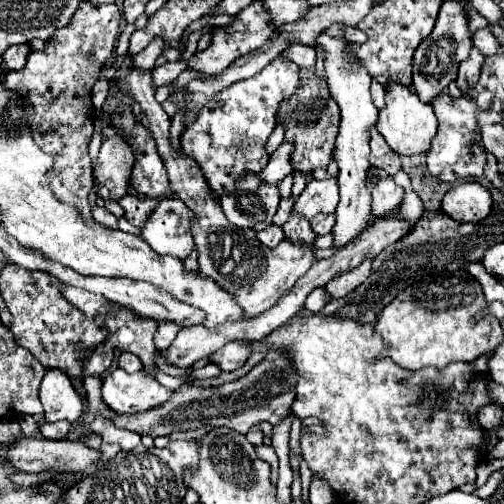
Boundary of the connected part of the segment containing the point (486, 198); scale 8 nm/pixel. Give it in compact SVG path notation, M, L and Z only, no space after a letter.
M465 182L443 196L441 210L457 222L479 222L491 212L493 200L489 190L479 182Z

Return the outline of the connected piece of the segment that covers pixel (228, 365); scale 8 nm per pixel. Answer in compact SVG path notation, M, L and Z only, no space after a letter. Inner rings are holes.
M227 342L223 348L209 356L209 362L217 364L225 372L231 372L235 368L241 368L247 358L249 354L247 350L243 350L243 346L239 346L239 342Z

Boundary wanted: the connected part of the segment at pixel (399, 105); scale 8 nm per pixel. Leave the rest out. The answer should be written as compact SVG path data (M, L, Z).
M389 82L385 86L385 106L379 110L377 130L397 154L413 156L427 152L431 148L431 140L437 134L437 118L433 114L433 108L421 102L417 94L413 94L407 86Z

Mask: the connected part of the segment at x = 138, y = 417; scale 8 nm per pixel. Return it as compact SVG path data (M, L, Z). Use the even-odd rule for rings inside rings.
M265 358L243 378L229 382L229 384L221 384L221 386L199 388L199 386L185 382L183 386L173 390L171 398L165 404L155 406L153 410L131 414L131 416L113 412L103 402L103 398L99 394L99 384L101 384L99 374L83 378L83 388L87 394L87 412L83 414L83 418L79 422L81 438L87 438L87 434L93 432L91 424L97 416L103 416L105 420L113 422L117 428L137 432L139 436L149 434L151 438L169 436L175 432L197 430L197 428L207 428L207 426L209 428L211 426L227 426L227 428L237 430L239 434L247 434L251 426L255 426L263 420L271 422L271 424L279 424L283 418L287 418L291 414L291 402L295 398L295 370L291 370L291 366L287 366L287 362L283 362L283 358Z

